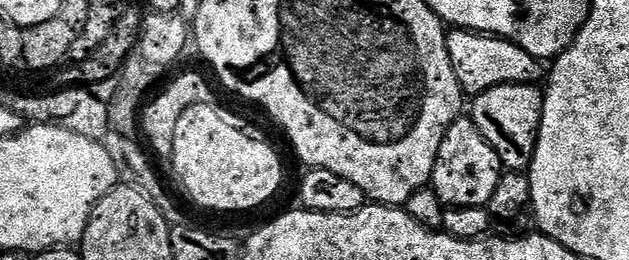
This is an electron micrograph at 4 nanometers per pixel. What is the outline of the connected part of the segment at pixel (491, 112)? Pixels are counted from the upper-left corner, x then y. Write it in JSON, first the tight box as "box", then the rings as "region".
{"box":[470,85,544,171],"region":[[[499,85],[490,87],[490,91],[475,94],[470,101],[470,120],[478,127],[478,131],[494,147],[501,166],[508,171],[524,171],[531,166],[536,150],[536,140],[540,134],[542,111],[544,110],[544,89],[535,85]]]}

